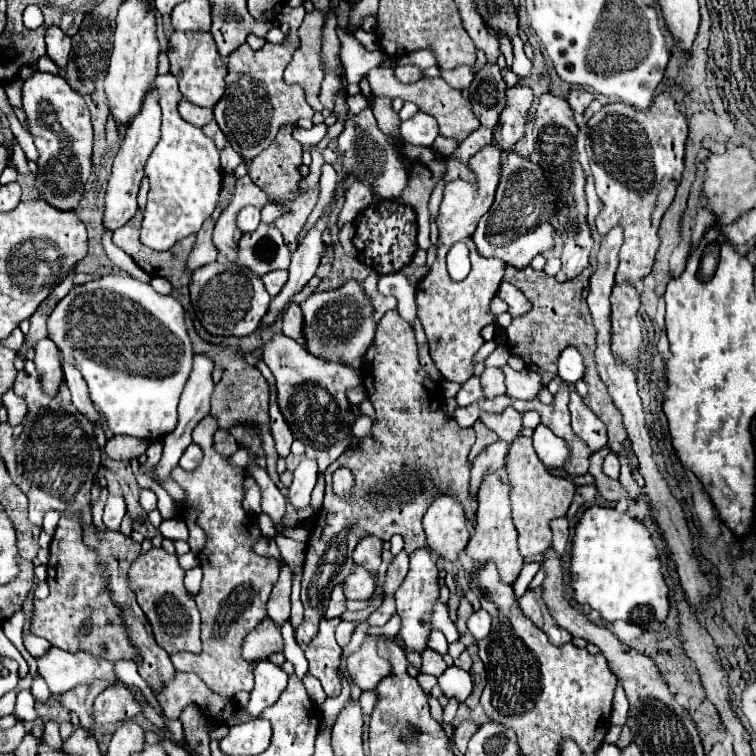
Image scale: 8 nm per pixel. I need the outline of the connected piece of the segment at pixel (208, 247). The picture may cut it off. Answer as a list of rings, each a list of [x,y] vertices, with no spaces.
[[[208,219],[208,221],[202,225],[202,229],[198,231],[198,235],[196,235],[196,245],[194,245],[194,251],[192,251],[190,261],[188,261],[188,265],[190,265],[192,269],[198,269],[200,265],[212,263],[212,261],[216,261],[216,257],[218,257],[218,249],[216,249],[216,245],[212,245],[212,243],[214,243],[214,241],[212,241],[214,223],[216,223],[214,219]]]

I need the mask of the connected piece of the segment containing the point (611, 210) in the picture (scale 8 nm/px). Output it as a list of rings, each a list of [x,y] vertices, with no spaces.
[[[666,91],[660,93],[652,105],[644,111],[626,105],[626,103],[610,103],[604,105],[598,113],[588,119],[586,127],[586,153],[590,159],[592,175],[596,181],[596,193],[604,203],[602,213],[596,217],[596,229],[600,235],[606,235],[610,229],[620,225],[624,229],[624,243],[620,249],[620,265],[616,271],[616,283],[636,285],[644,277],[648,277],[654,255],[658,249],[658,225],[670,203],[674,201],[676,187],[682,179],[684,171],[684,145],[688,137],[688,123],[684,113],[678,109],[674,97]]]

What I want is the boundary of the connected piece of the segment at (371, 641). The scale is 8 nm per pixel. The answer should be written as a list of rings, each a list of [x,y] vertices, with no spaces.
[[[368,635],[366,641],[362,643],[362,647],[348,655],[348,673],[350,677],[354,677],[356,685],[362,691],[374,689],[380,679],[384,679],[386,675],[390,675],[390,661],[378,655],[378,637]]]

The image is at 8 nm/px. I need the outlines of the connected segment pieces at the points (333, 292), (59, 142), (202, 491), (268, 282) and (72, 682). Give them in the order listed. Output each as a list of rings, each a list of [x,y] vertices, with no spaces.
[[[356,279],[346,281],[338,289],[330,289],[322,293],[316,291],[300,305],[300,309],[304,313],[302,333],[306,339],[306,351],[318,359],[354,363],[366,355],[368,347],[374,341],[376,335],[374,307],[364,287]]]
[[[34,73],[22,85],[22,107],[38,147],[40,177],[36,179],[44,201],[58,209],[74,209],[82,199],[92,167],[92,123],[84,99],[70,89],[62,75]]]
[[[212,415],[204,417],[192,433],[192,441],[202,447],[204,459],[202,465],[194,471],[184,471],[182,467],[172,469],[172,479],[184,489],[186,497],[176,501],[176,507],[182,515],[188,509],[196,509],[196,523],[206,531],[208,543],[198,553],[200,567],[204,571],[202,587],[196,595],[196,605],[202,615],[202,653],[194,655],[180,651],[170,655],[176,671],[195,673],[218,695],[230,697],[238,691],[252,691],[254,665],[246,665],[240,657],[242,639],[266,617],[266,601],[274,581],[278,579],[278,561],[260,557],[252,551],[252,543],[260,537],[256,517],[248,515],[242,509],[244,499],[244,479],[246,471],[230,463],[228,457],[220,455],[212,447],[212,437],[218,429],[218,423]]]
[[[270,271],[270,273],[266,273],[262,277],[262,281],[264,281],[266,291],[270,293],[270,297],[276,297],[284,289],[284,285],[288,281],[288,273],[286,271]]]
[[[52,647],[48,655],[36,659],[38,673],[48,683],[54,695],[66,693],[78,685],[92,685],[96,681],[110,681],[114,675],[114,663],[102,655],[90,651],[68,653],[58,647]]]

